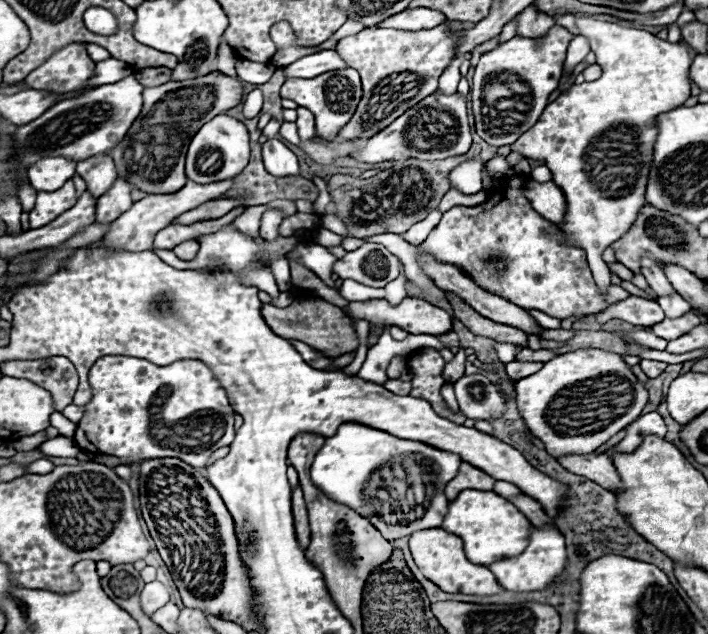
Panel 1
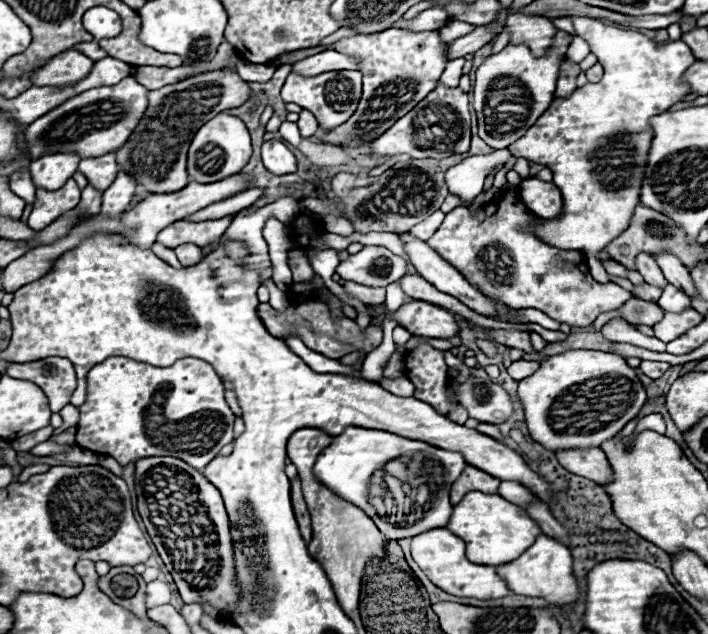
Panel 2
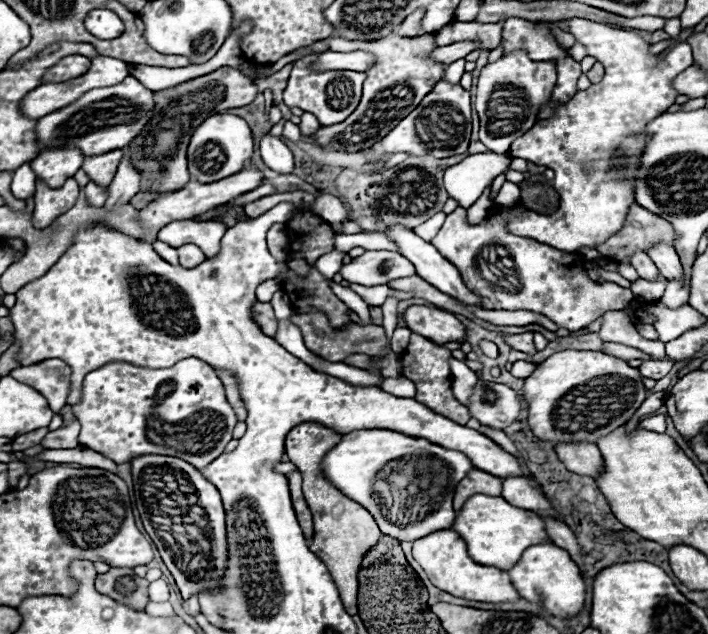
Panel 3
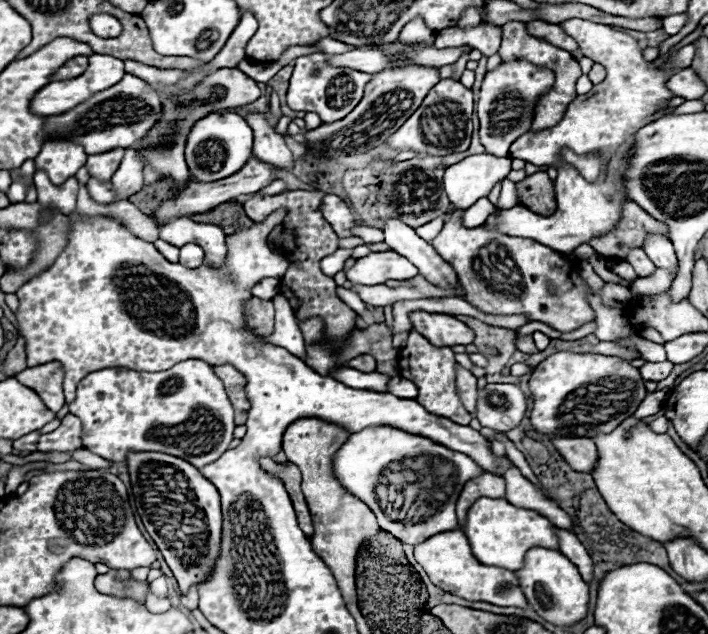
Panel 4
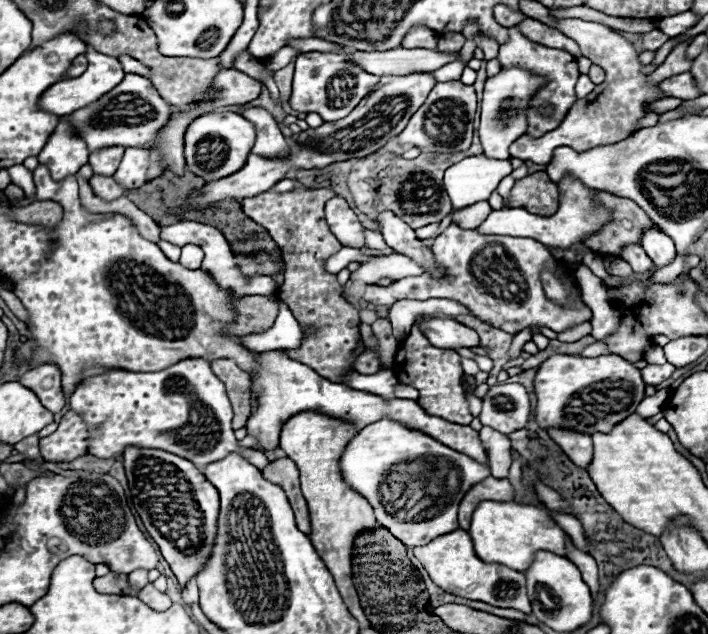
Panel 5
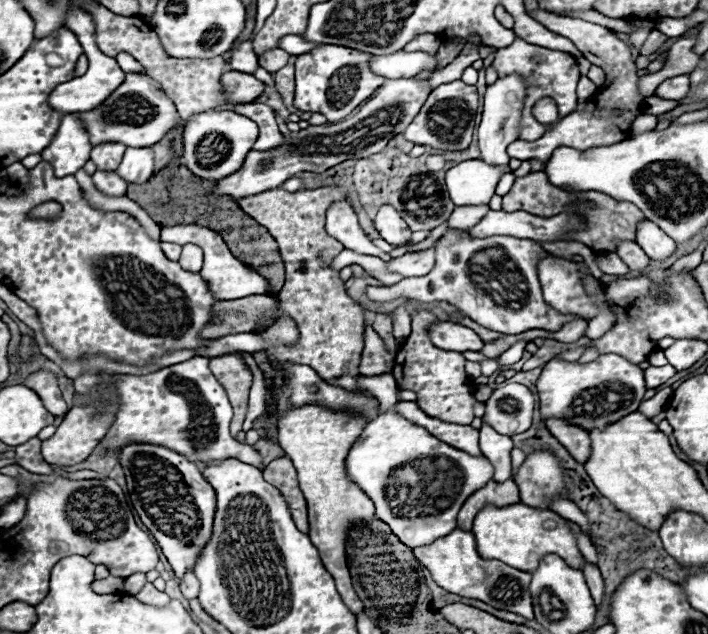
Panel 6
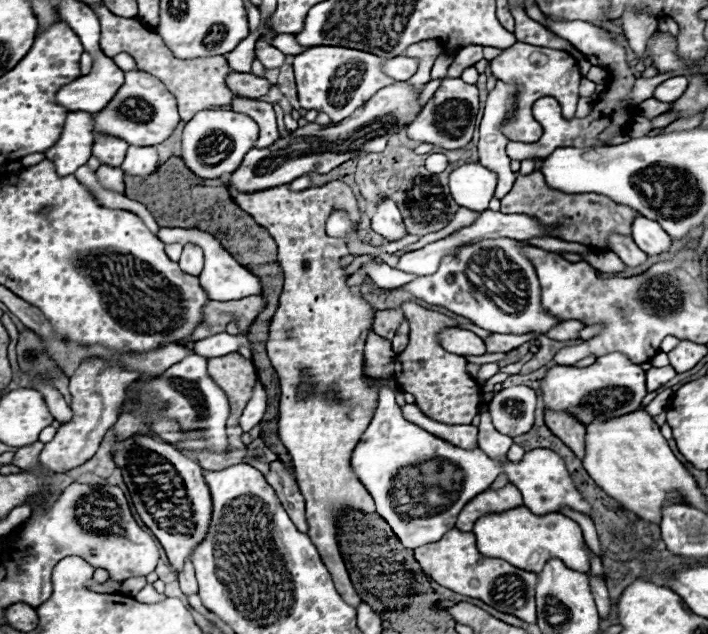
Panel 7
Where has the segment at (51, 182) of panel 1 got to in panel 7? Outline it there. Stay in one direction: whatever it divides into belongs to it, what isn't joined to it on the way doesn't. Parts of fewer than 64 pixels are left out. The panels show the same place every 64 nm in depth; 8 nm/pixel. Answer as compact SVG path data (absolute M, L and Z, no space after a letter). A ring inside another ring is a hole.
M68 112L60 140L48 148L46 160L52 160L58 176L74 174L92 156L92 116L88 112Z

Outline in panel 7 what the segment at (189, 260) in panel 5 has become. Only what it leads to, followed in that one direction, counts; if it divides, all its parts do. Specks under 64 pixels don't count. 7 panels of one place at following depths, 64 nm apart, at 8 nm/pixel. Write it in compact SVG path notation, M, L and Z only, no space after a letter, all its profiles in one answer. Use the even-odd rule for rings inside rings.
M186 244L180 256L180 268L192 276L198 276L202 272L202 266L204 266L202 248L194 244Z

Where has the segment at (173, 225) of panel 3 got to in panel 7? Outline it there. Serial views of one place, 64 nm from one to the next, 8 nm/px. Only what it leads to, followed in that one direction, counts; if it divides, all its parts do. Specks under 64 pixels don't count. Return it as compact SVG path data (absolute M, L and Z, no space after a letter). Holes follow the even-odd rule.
M160 228L158 238L164 244L196 244L204 250L204 272L200 274L200 284L208 292L210 300L218 302L228 302L228 300L238 300L246 298L252 294L262 294L260 278L256 278L250 270L246 270L242 264L238 264L226 248L222 248L220 240L216 240L212 234L198 230L198 228Z

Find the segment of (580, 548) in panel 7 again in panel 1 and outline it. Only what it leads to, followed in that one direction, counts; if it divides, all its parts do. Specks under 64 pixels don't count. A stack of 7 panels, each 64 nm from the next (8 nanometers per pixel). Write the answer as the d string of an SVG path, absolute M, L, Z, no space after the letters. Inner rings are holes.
M462 490L456 500L448 502L448 512L440 524L446 532L452 532L464 540L466 558L474 564L492 564L494 560L516 556L528 546L528 534L532 524L528 518L506 498L494 492Z

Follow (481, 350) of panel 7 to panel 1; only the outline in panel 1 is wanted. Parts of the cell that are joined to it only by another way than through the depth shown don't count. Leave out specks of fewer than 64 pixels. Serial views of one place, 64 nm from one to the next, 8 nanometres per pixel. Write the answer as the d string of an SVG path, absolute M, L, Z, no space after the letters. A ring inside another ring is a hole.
M404 298L400 304L392 306L388 300L366 300L366 302L348 302L346 314L350 320L368 320L372 326L398 326L410 334L432 334L440 336L452 330L452 316L438 306L428 304L422 298Z

